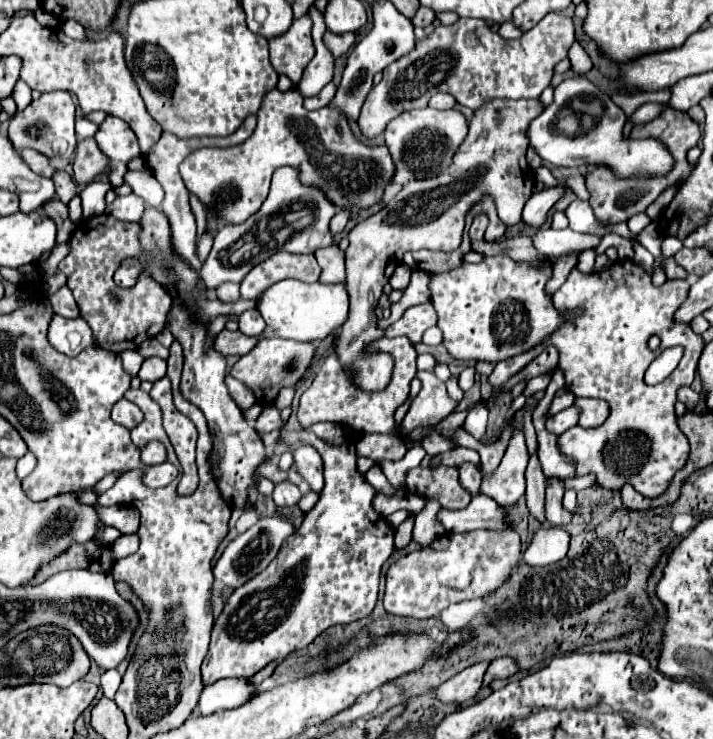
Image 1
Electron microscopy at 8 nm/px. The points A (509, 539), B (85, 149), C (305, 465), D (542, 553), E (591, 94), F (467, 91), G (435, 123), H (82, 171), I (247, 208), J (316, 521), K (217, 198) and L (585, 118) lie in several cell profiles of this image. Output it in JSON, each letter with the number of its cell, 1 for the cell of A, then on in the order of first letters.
{"A":1,"B":2,"C":3,"D":4,"E":5,"F":6,"G":7,"H":2,"I":8,"J":9,"K":8,"L":5}

